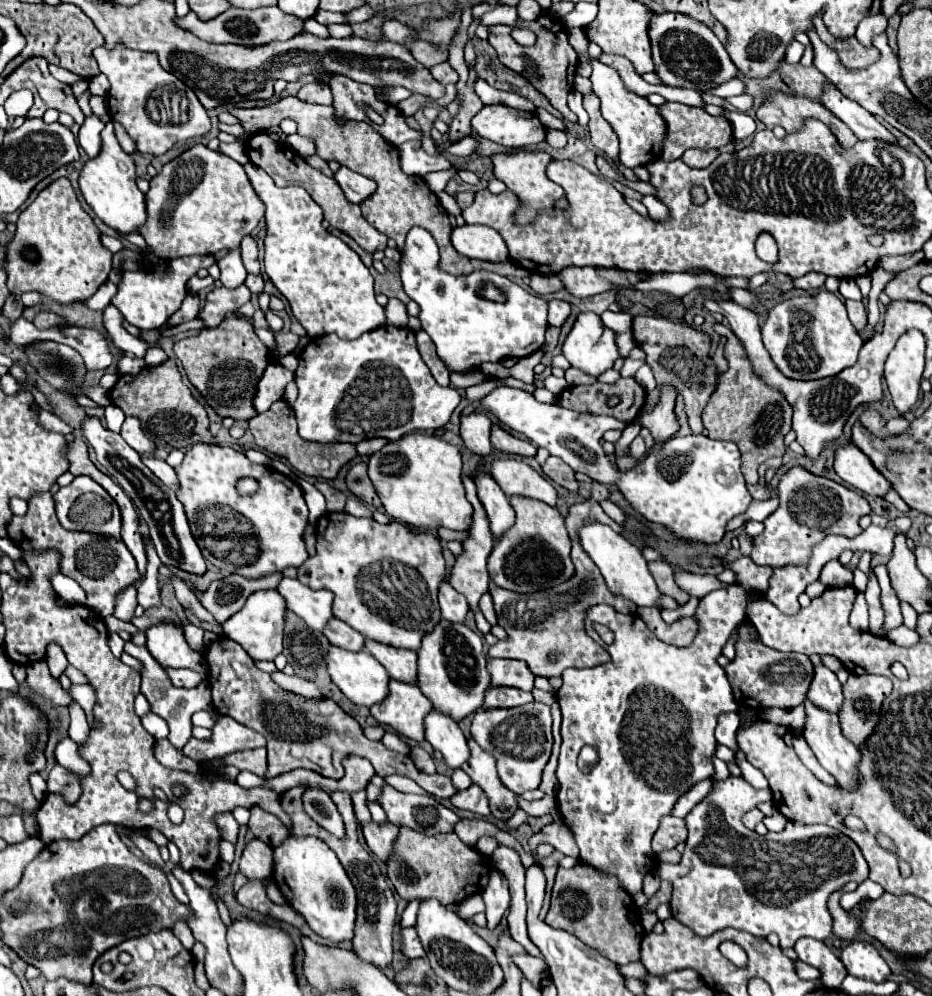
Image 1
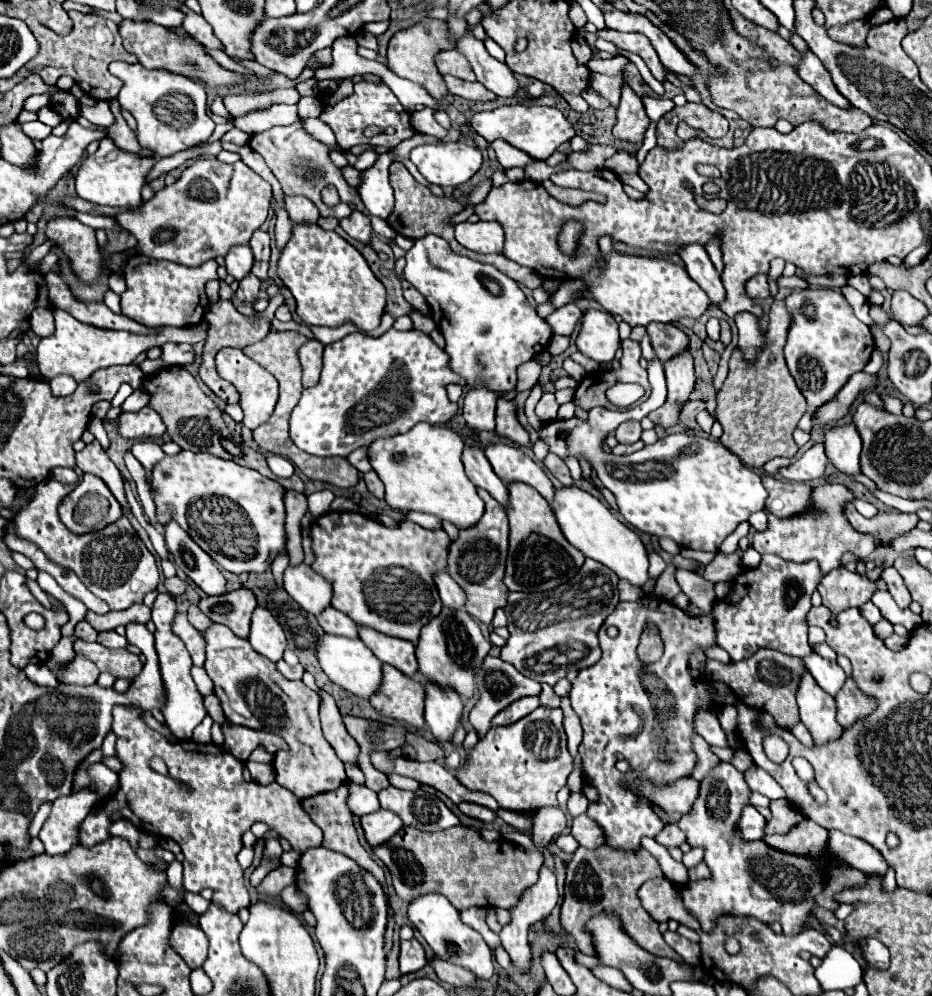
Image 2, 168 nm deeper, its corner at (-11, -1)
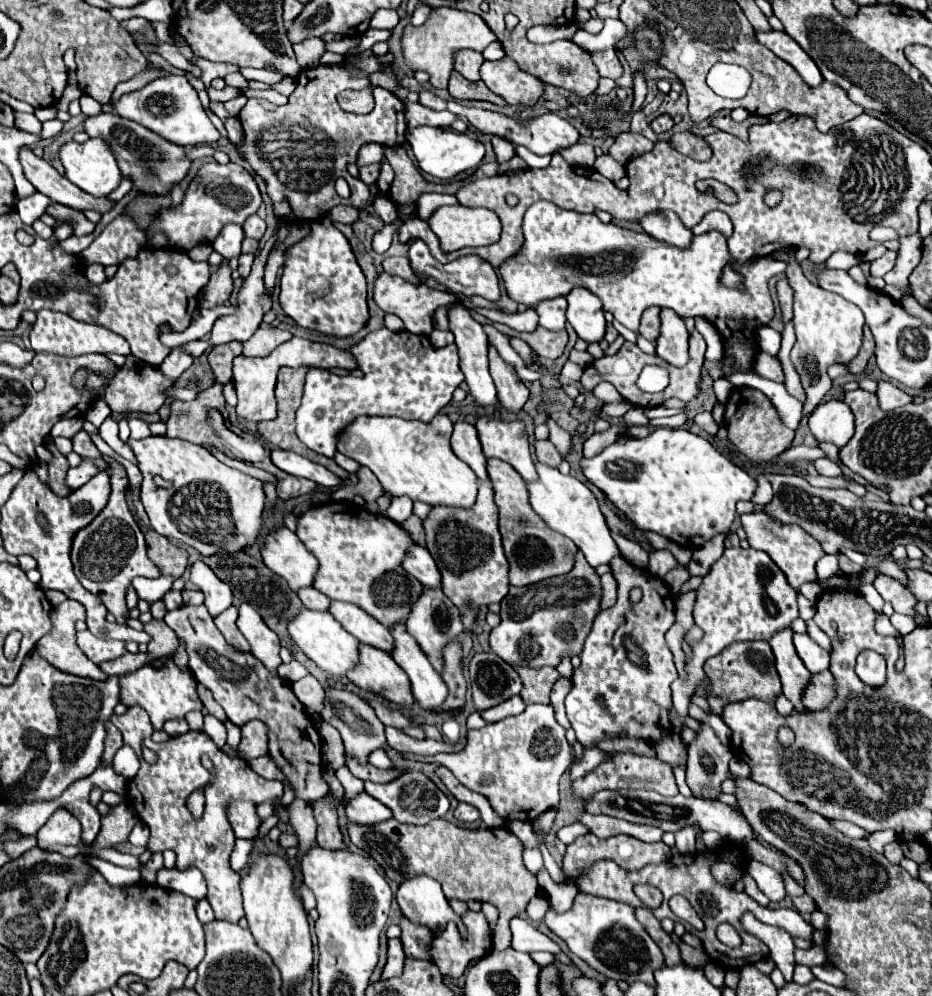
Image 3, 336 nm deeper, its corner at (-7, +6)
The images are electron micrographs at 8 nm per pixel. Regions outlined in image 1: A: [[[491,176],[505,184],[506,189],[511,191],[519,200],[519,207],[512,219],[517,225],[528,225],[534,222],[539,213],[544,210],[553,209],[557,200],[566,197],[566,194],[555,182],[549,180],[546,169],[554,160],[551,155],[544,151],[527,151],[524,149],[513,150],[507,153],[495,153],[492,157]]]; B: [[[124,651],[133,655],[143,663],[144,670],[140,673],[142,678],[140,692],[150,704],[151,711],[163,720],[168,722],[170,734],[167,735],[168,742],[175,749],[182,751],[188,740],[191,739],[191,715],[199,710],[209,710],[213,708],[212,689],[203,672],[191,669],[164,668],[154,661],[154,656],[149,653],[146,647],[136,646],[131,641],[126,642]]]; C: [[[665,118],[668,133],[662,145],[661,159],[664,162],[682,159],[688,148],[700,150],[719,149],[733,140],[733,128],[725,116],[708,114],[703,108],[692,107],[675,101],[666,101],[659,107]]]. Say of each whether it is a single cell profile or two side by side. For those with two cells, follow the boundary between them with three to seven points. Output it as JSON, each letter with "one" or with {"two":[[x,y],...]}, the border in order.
{"A":"one","B":{"two":[[165,668],[166,676],[174,684],[193,685],[205,678]]},"C":"one"}

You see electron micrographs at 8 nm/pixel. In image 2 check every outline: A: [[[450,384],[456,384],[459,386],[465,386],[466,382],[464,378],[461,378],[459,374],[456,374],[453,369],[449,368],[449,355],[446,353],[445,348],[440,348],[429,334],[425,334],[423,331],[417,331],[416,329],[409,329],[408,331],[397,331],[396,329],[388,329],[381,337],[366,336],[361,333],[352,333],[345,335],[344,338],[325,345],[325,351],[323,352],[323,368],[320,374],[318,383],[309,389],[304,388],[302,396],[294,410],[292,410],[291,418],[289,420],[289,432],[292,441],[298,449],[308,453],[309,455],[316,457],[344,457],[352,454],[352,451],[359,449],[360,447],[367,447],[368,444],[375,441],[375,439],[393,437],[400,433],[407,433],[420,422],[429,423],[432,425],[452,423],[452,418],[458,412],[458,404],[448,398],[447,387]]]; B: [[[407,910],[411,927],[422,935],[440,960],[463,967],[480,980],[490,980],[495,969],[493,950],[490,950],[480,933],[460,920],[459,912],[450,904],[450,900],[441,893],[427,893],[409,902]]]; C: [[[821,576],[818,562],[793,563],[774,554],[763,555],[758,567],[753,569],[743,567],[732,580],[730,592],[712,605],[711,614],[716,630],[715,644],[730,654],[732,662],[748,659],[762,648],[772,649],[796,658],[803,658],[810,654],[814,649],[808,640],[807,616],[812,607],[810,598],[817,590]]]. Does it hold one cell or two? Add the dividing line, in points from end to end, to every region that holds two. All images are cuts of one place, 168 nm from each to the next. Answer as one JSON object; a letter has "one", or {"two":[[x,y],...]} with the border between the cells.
{"A":"one","B":"one","C":"one"}

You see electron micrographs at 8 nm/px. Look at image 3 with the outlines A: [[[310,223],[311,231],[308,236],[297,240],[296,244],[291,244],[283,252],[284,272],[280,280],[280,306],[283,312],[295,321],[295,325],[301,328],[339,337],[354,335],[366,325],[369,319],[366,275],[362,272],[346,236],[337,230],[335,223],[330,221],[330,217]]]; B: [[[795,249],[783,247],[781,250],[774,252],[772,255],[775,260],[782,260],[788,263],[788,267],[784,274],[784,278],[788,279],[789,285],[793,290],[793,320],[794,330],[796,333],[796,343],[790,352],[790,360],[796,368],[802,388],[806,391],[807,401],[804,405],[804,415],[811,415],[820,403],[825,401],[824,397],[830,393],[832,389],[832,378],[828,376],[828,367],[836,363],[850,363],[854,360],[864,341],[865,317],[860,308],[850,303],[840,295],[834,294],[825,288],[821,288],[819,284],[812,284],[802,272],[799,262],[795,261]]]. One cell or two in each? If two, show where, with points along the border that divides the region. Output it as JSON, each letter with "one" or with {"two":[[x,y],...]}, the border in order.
{"A":"one","B":"one"}

